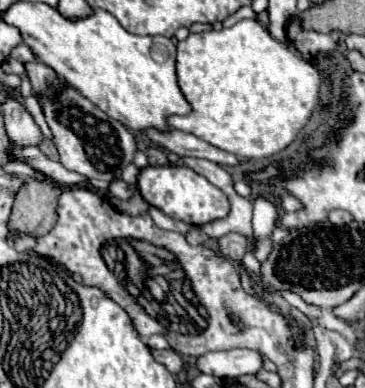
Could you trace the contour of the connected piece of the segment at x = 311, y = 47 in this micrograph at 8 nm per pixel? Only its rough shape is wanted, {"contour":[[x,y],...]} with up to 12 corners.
{"contour":[[294,17],[288,41],[314,63],[338,49],[338,33],[316,33]]}

